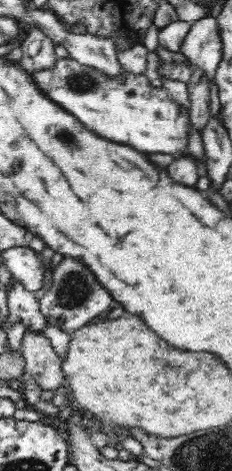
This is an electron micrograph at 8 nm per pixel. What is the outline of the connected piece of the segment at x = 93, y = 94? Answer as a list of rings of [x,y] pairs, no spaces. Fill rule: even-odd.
[[[68,57],[59,58],[51,68],[33,71],[29,75],[38,92],[73,114],[87,130],[97,132],[111,142],[129,144],[139,152],[160,152],[176,157],[187,155],[190,117],[177,107],[164,87],[151,86],[143,73],[109,78]],[[89,106],[95,106],[95,112],[85,112]]]

